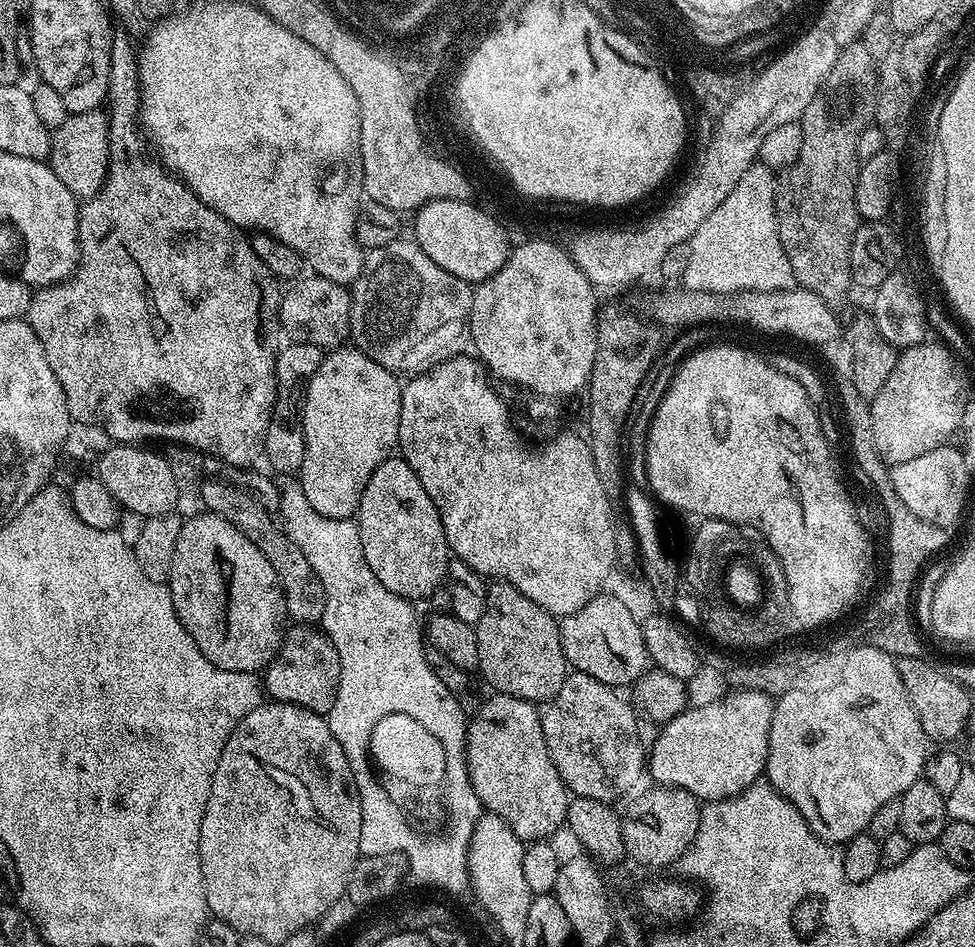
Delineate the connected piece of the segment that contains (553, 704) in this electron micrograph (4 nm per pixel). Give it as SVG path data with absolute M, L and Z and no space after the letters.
M569 671L562 682L562 690L554 699L547 701L540 721L546 738L546 746L565 788L572 796L594 798L605 802L616 802L623 792L628 792L646 772L646 744L640 741L640 732L636 729L638 716L627 699L619 696L617 689L610 684L590 678L590 674Z

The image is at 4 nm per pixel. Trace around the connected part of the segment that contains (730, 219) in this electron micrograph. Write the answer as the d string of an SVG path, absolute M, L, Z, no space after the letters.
M759 162L738 178L738 186L726 194L722 206L718 206L718 210L714 210L714 214L710 214L688 239L683 287L712 292L782 291L796 284L778 238L777 183L774 173Z

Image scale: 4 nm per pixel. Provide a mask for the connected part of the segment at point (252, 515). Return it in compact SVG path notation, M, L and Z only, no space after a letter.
M216 478L204 483L208 484L200 488L200 496L204 499L203 507L209 512L215 512L216 515L226 518L226 522L242 530L242 534L246 534L246 538L250 538L250 542L254 542L254 546L258 546L262 554L266 554L266 562L274 566L274 574L278 574L284 591L284 610L287 619L296 626L319 625L323 621L326 610L322 582L313 570L312 564L306 562L302 550L298 550L298 546L294 546L294 542L290 542L290 538L282 531L273 513L262 510L262 506L258 506L258 502L254 502L254 498L250 498L250 494L243 488L235 488L233 484L225 484Z

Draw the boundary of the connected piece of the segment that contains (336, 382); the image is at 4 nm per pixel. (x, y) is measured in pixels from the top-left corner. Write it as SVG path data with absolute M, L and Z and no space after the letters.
M342 348L329 353L314 378L310 378L304 394L302 419L306 454L298 473L298 482L306 502L314 506L316 515L325 516L334 522L344 522L355 517L360 510L362 490L370 482L370 474L393 455L400 438L400 394L402 384L397 373L379 366L373 359L354 348Z

